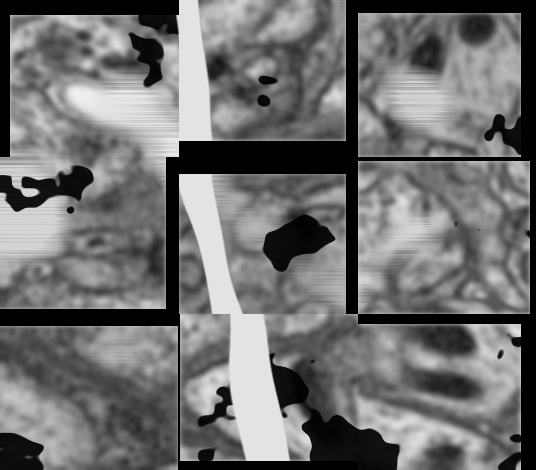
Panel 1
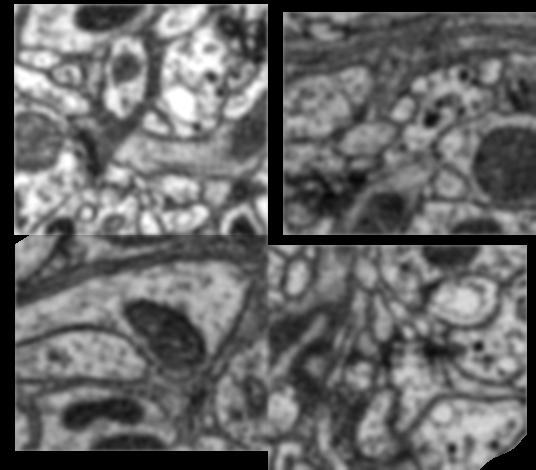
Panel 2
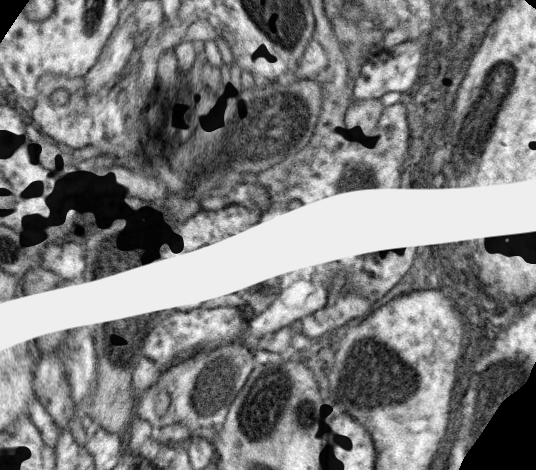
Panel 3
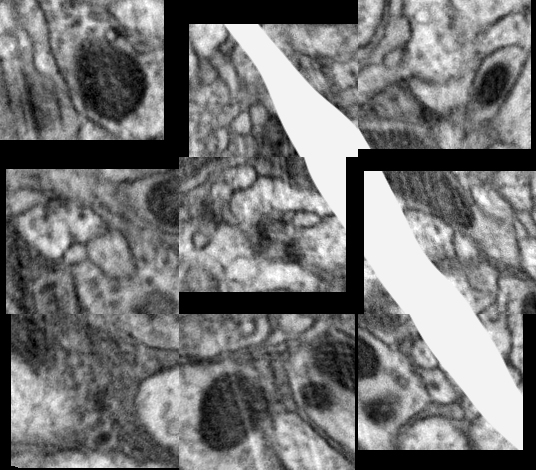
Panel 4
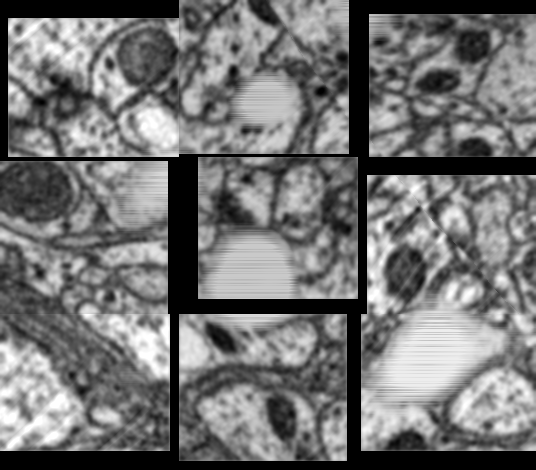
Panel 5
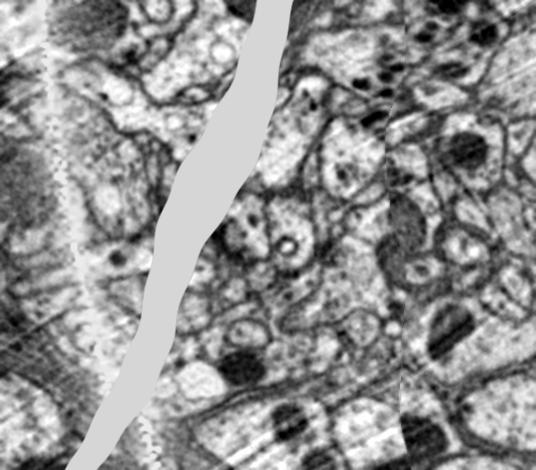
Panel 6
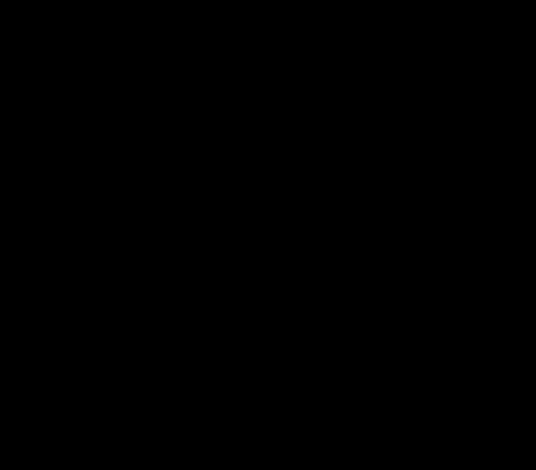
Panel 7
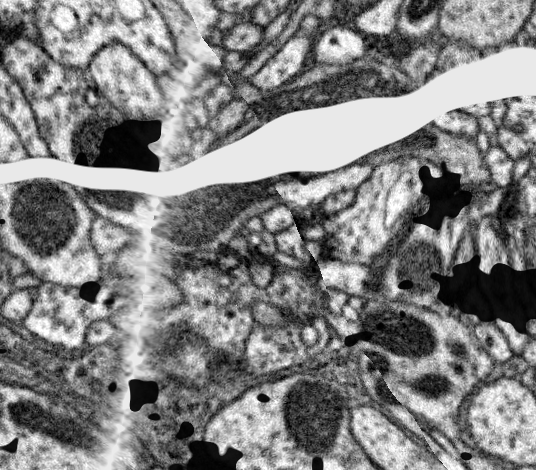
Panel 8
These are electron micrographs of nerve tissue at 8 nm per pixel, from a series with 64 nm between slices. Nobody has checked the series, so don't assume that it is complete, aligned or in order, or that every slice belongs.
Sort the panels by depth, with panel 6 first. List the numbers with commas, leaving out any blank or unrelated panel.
6, 5, 1, 2, 8, 4, 3

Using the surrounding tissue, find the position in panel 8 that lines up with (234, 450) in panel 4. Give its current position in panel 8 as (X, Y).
(329, 448)

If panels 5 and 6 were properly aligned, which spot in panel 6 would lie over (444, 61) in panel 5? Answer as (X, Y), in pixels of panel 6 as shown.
(453, 47)

